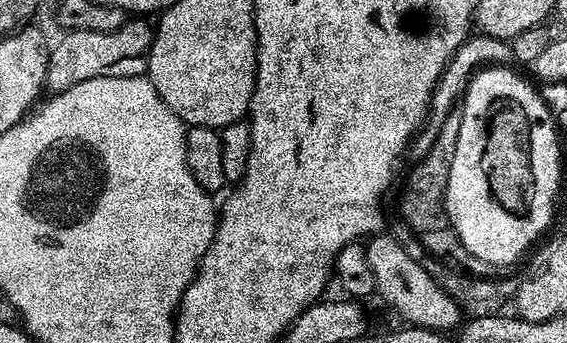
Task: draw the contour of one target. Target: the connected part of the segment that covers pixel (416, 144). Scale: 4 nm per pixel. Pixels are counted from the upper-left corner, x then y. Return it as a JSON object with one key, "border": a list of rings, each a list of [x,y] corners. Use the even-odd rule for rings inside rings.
{"border":[[[482,32],[465,37],[464,42],[458,47],[458,51],[448,61],[448,66],[444,68],[444,74],[437,81],[436,88],[432,90],[428,112],[420,128],[416,130],[412,140],[408,142],[407,156],[412,156],[411,160],[417,162],[421,161],[430,151],[434,139],[438,139],[438,131],[442,131],[442,123],[457,108],[458,102],[467,93],[472,78],[481,69],[485,67],[508,67],[513,64],[513,61],[512,47],[508,41],[491,37]]]}

